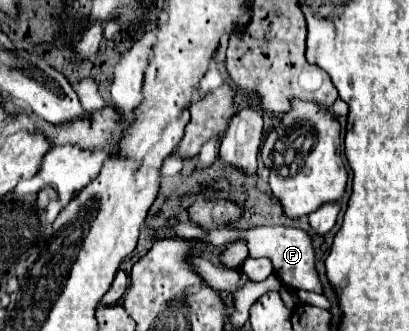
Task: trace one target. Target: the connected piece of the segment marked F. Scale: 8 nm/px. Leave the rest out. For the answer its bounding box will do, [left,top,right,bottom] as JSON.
[246,227,322,293]

